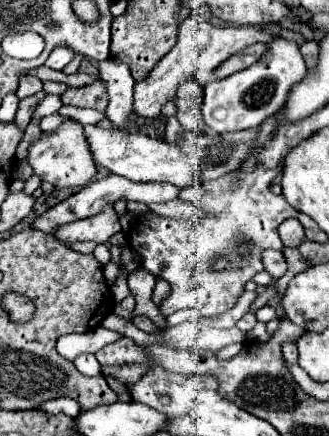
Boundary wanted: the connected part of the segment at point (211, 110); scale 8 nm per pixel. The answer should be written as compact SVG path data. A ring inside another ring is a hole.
M275 36L271 42L267 42L267 52L263 54L263 58L255 66L247 68L247 74L233 74L223 80L213 80L205 86L205 124L217 134L257 128L259 122L263 122L283 106L291 86L303 80L303 74L307 74L307 66L303 62L299 46L287 38Z

